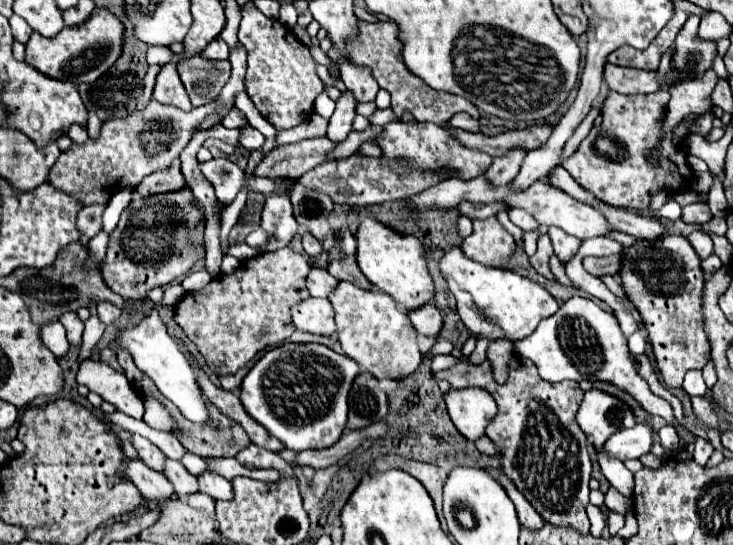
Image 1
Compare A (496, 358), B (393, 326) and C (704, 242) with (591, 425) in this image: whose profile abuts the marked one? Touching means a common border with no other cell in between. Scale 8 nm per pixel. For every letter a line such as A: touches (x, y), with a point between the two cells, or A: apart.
A: apart
B: apart
C: apart

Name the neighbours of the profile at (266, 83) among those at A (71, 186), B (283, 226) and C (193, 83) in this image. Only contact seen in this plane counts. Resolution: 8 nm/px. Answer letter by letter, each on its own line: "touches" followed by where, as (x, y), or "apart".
A: touches (246, 66)
B: apart
C: apart

